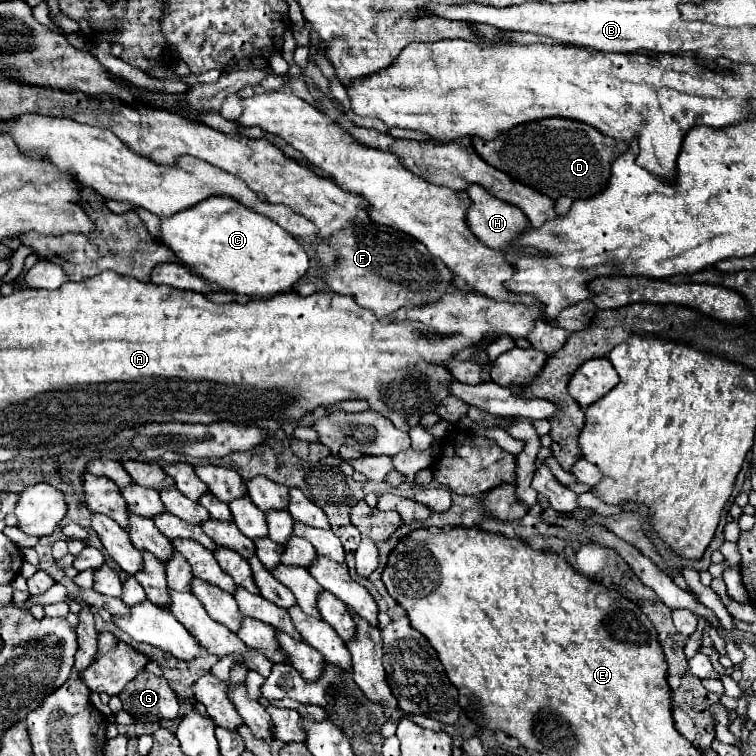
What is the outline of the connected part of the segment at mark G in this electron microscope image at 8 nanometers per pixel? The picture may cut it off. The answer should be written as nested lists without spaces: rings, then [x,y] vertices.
[[[141,671],[119,693],[123,709],[137,721],[153,723],[161,719],[175,719],[179,711],[177,697],[165,677],[157,677],[149,671]]]

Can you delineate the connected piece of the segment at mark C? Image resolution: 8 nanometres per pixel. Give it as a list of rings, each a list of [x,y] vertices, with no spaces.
[[[231,197],[205,199],[191,209],[161,219],[161,233],[163,243],[185,267],[237,295],[267,299],[293,287],[309,269],[309,255],[301,243],[271,219],[249,211]]]

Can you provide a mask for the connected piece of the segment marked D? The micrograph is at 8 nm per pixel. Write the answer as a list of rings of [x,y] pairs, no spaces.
[[[541,119],[517,125],[493,141],[473,137],[473,147],[489,165],[551,199],[559,199],[563,195],[571,199],[589,199],[607,187],[611,163],[625,153],[629,145],[605,137],[595,127],[587,127],[579,121]]]

